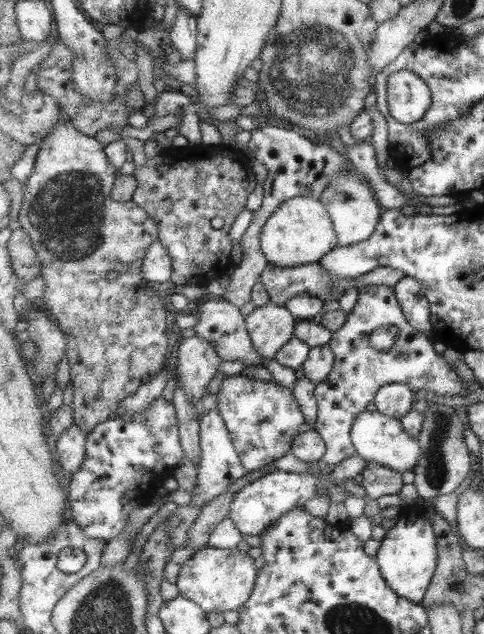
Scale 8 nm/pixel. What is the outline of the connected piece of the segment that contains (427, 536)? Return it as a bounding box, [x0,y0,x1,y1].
[377,512,438,604]

